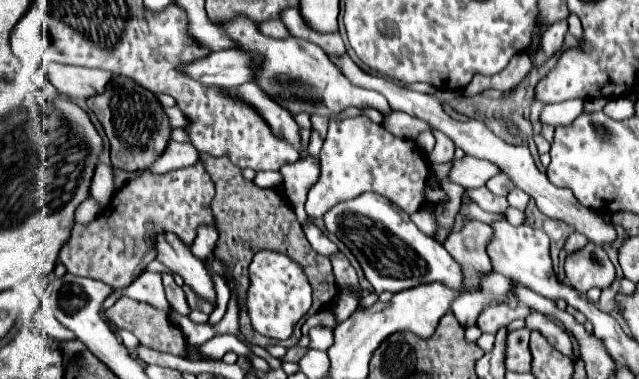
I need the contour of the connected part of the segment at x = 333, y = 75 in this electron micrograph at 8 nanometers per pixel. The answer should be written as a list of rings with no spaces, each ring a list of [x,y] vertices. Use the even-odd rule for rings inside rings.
[[[239,16],[235,20],[229,20],[227,24],[221,24],[221,28],[241,44],[243,50],[253,50],[265,56],[263,66],[257,70],[257,84],[281,106],[287,110],[299,114],[299,112],[309,112],[309,114],[321,114],[321,116],[333,116],[345,108],[377,108],[383,114],[389,114],[389,104],[385,98],[377,92],[353,86],[341,72],[339,68],[327,58],[327,54],[313,42],[289,36],[285,40],[269,38],[263,36],[257,30],[257,24],[247,20],[245,16]]]

